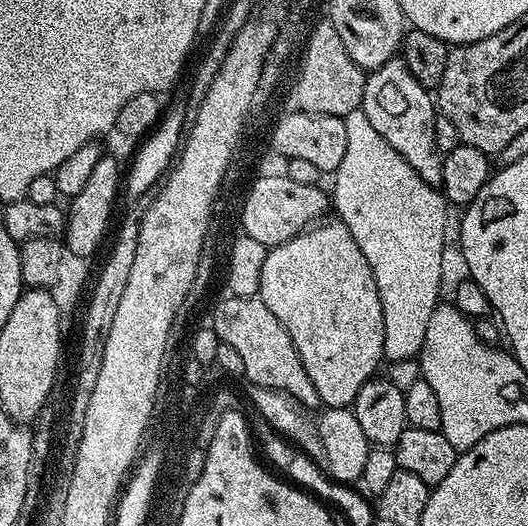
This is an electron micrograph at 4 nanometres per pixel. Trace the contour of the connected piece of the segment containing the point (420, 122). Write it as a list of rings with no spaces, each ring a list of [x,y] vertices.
[[[397,56],[371,71],[364,79],[363,112],[366,120],[374,127],[374,132],[422,176],[431,186],[439,187],[442,180],[442,164],[444,155],[438,144],[434,144],[434,124],[438,117],[438,107],[430,93],[429,87],[418,84],[414,76],[410,76],[410,68],[406,68],[403,57]]]

